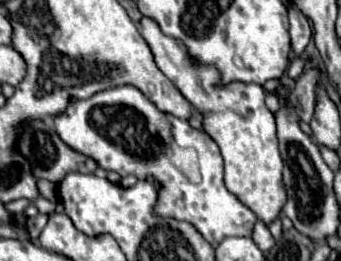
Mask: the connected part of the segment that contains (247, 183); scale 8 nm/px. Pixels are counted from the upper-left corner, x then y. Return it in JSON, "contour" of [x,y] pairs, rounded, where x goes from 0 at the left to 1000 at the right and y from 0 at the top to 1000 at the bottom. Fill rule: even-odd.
{"contour":[[[416,61],[411,69],[411,130],[422,138],[422,153],[434,161],[440,192],[457,215],[457,245],[463,261],[510,314],[510,330],[545,368],[545,383],[592,437],[592,467],[598,490],[610,506],[610,521],[645,559],[651,605],[657,605],[657,697],[663,720],[716,782],[727,789],[751,835],[762,851],[774,851],[780,866],[792,866],[804,843],[815,843],[827,828],[827,789],[839,782],[839,728],[827,705],[827,598],[815,575],[815,529],[809,529],[809,467],[804,467],[804,437],[780,414],[774,398],[774,345],[757,322],[716,322],[716,314],[669,314],[651,322],[645,314],[645,268],[633,253],[598,253],[581,230],[569,230],[545,176],[504,138],[487,138],[463,84],[446,69]]]}

